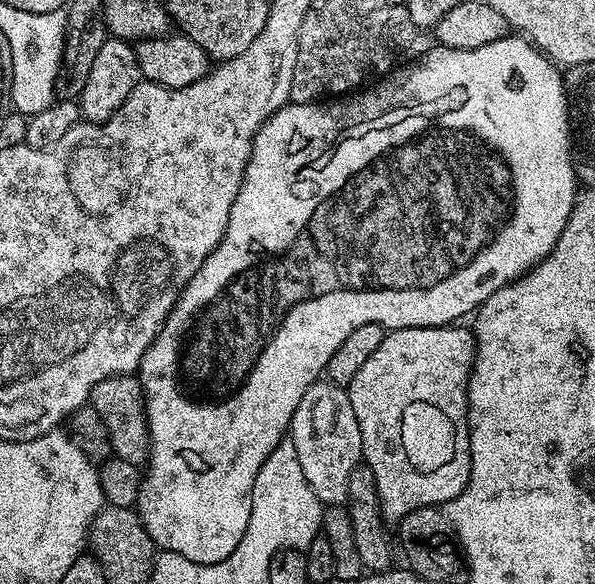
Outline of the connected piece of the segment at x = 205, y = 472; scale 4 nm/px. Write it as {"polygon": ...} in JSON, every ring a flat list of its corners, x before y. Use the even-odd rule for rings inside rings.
{"polygon":[[504,37,493,41,489,45,481,45,477,49,449,49,448,47,432,46,428,55,412,61,408,67,399,65,390,73,382,76,374,84,372,91,360,90,358,93,348,94,346,97,335,97,330,101,316,101,314,103,288,102,277,113,273,113,261,125,261,129,255,134,255,140,251,143,251,156,245,169,245,177,241,181,241,189,237,193,237,201,233,201,233,209,229,213,229,225,223,234,223,240,205,257,201,269,193,276,179,292,179,300,173,305,173,309,167,314,162,329,157,337,145,349,143,360,139,363,137,378,143,387,143,394,147,404,147,428,151,434,151,453,145,464,143,484,139,486,139,502,137,510,139,520,145,525,149,537,155,542,156,548,163,551,172,551,181,557,185,557,194,563,220,563,241,545,241,537,245,537,245,529,249,525,249,513,251,512,251,497,255,493,255,482,261,465,265,465,265,457,273,453,276,445,288,434,295,406,305,397,308,389,326,372,329,357,337,353,337,345,353,333,353,329,361,329,361,325,376,323,384,329,397,327,445,327,454,324,462,315,470,316,484,301,493,297,497,289,501,289,506,283,514,283,523,275,526,275,536,263,540,263,546,255,557,245,569,217,573,213,573,205,577,198,577,180,575,177,575,164,573,162,573,127,569,122,569,104,567,91,563,88,563,76,560,68,552,60,548,59,534,43,523,37,511,39]]}

